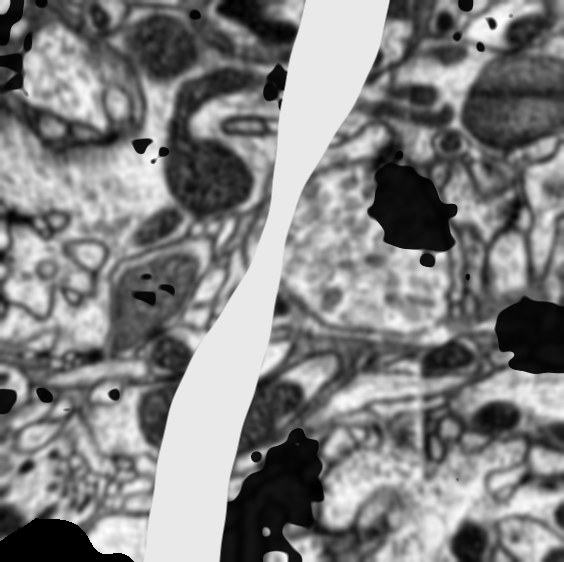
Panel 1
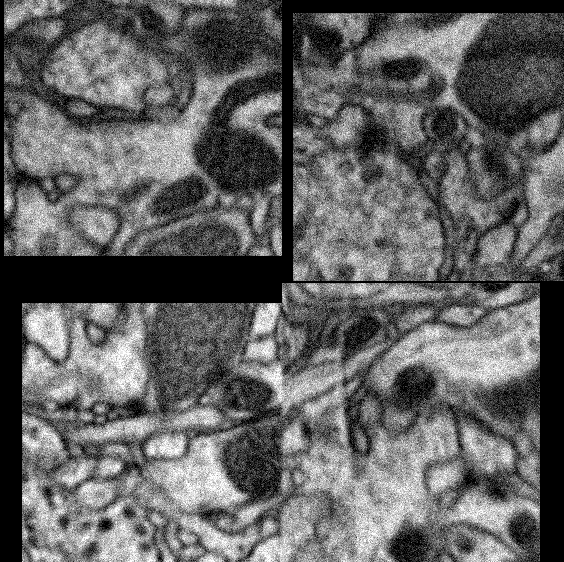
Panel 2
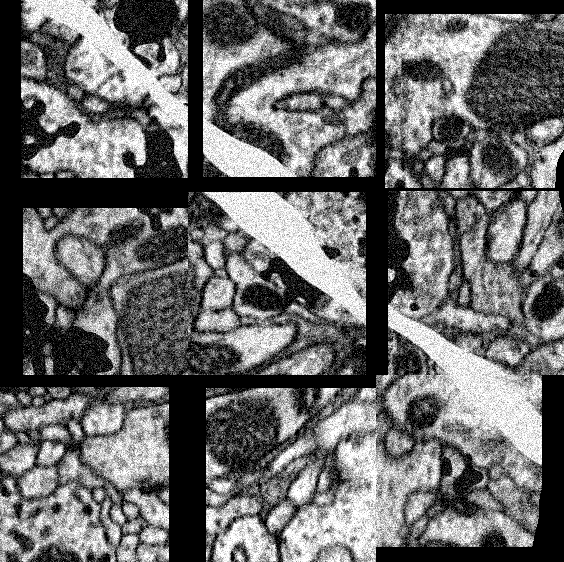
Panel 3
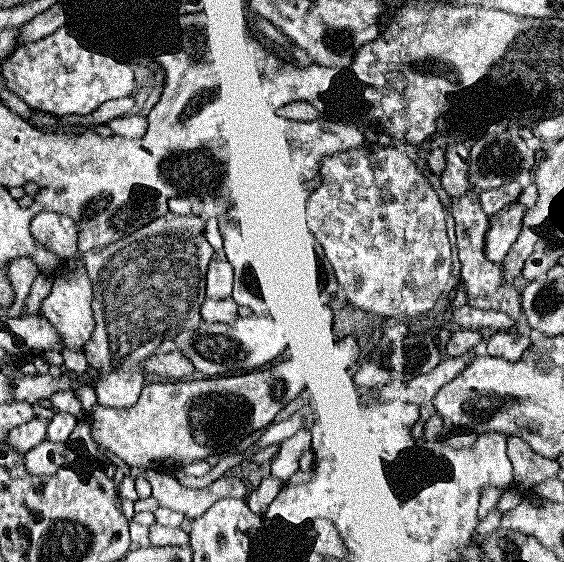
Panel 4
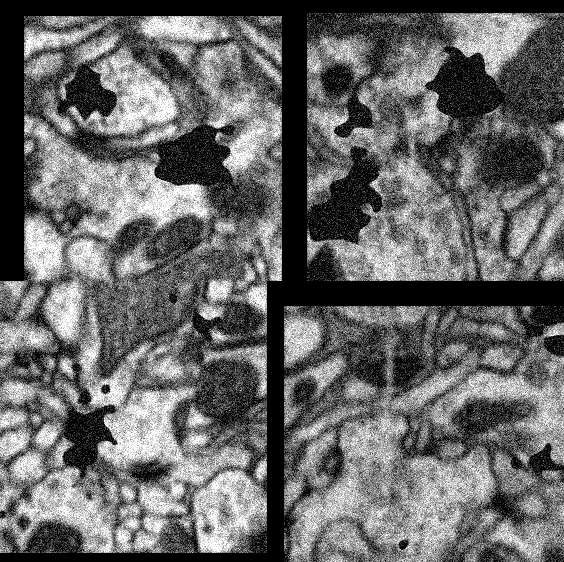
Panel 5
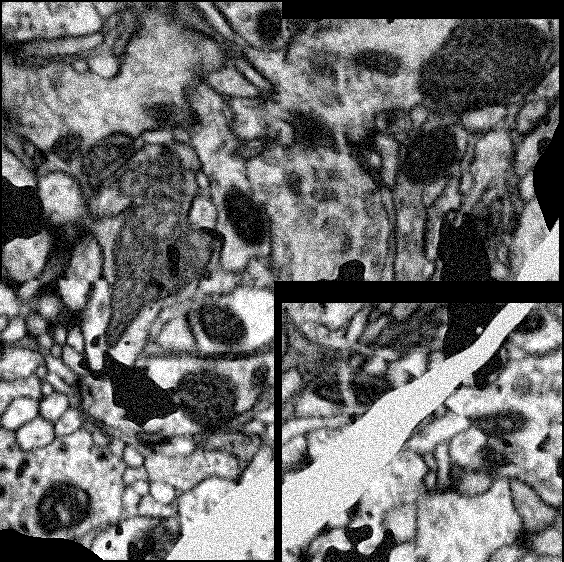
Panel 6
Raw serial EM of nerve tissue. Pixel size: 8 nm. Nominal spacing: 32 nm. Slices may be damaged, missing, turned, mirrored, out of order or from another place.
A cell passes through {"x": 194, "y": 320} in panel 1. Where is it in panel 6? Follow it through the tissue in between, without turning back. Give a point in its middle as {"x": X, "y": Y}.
{"x": 213, "y": 281}

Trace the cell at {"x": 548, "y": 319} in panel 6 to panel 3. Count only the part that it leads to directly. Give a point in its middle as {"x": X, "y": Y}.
{"x": 548, "y": 311}

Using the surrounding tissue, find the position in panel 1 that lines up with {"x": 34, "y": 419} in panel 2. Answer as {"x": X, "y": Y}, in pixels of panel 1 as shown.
{"x": 8, "y": 365}

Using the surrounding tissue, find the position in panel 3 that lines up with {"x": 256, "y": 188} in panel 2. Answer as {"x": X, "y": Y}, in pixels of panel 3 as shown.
{"x": 209, "y": 224}

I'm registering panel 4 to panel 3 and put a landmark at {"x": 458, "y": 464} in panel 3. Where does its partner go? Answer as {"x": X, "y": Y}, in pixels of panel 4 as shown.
{"x": 528, "y": 456}

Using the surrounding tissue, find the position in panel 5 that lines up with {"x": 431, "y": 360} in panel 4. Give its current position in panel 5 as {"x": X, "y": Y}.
{"x": 423, "y": 372}

